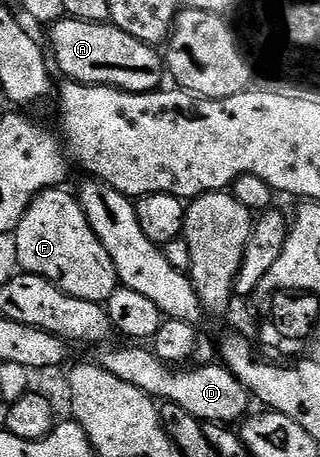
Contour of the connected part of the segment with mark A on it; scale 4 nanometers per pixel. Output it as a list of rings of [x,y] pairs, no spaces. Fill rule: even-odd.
[[[65,19],[51,26],[54,65],[69,81],[83,85],[105,85],[124,93],[154,93],[166,81],[166,61],[153,46],[126,35],[118,26],[98,21]]]

